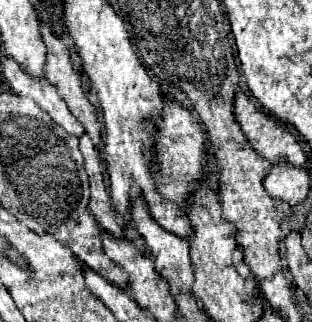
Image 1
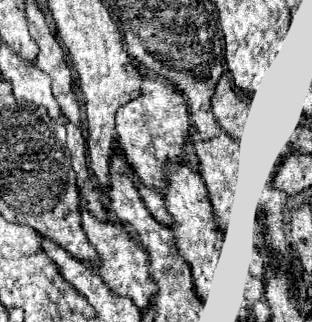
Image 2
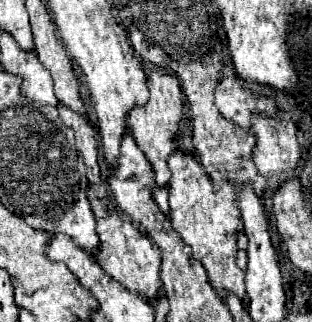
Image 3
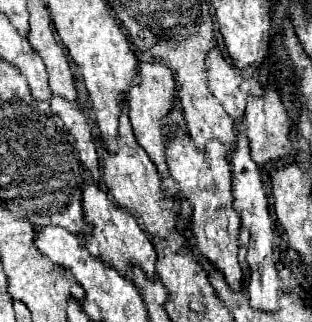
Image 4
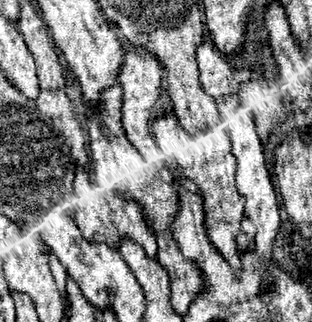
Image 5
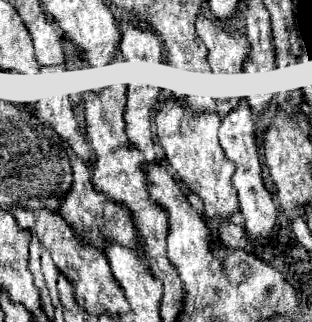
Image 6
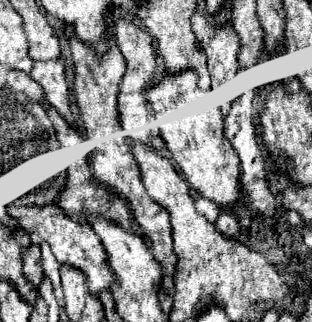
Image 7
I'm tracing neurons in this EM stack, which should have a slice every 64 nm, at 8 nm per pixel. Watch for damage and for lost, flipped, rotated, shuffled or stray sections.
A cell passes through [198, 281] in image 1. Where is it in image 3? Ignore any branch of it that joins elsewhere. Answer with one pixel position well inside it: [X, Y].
[208, 220]

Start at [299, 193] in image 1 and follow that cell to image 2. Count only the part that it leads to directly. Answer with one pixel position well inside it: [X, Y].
[299, 173]

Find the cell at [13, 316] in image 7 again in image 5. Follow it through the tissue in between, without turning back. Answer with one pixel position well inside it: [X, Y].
[28, 321]

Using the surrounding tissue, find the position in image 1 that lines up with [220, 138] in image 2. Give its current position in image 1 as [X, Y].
[232, 142]

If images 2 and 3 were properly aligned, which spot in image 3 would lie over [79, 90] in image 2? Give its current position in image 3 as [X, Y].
[90, 94]

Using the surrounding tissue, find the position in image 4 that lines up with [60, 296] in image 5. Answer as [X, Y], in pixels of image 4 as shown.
[55, 299]

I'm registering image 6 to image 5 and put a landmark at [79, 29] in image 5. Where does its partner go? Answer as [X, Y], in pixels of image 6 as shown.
[84, 21]

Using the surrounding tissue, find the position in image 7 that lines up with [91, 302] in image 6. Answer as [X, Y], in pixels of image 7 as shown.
[95, 296]

